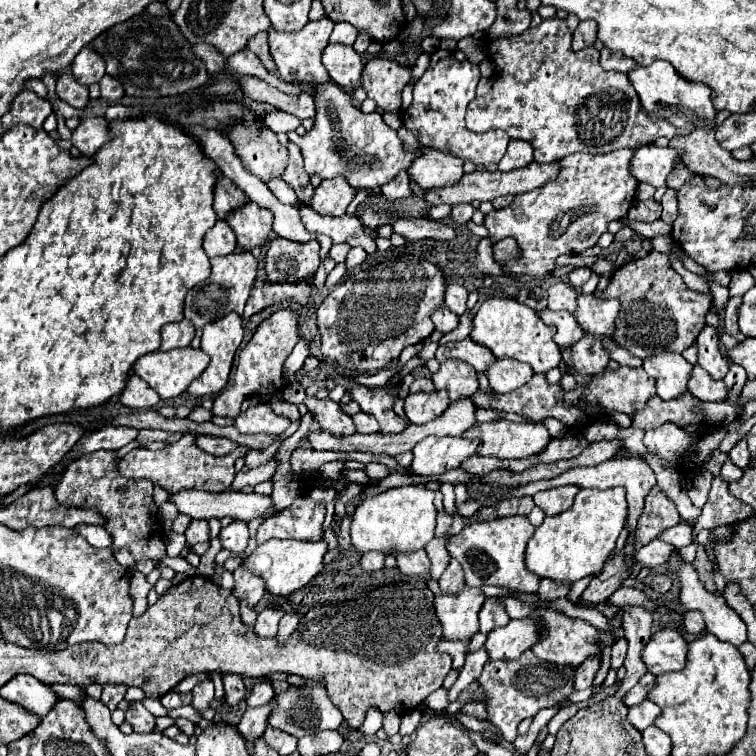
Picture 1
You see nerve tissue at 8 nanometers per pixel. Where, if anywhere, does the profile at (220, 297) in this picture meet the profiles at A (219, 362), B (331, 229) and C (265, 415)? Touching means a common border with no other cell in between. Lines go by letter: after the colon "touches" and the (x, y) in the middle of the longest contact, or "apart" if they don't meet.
A: touches (221, 317)
B: apart
C: apart

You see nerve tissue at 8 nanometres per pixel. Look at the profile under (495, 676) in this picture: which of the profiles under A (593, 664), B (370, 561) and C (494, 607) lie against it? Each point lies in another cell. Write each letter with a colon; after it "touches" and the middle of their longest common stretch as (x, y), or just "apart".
A: touches (573, 680)
B: apart
C: apart

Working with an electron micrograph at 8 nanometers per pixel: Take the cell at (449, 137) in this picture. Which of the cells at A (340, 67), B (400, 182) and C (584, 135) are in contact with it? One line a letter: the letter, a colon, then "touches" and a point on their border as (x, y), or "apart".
A: apart
B: apart
C: touches (482, 131)

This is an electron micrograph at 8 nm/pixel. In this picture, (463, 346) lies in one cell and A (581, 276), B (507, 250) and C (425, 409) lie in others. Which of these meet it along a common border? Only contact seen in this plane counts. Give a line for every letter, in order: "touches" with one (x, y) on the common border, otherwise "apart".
A: apart
B: apart
C: apart

